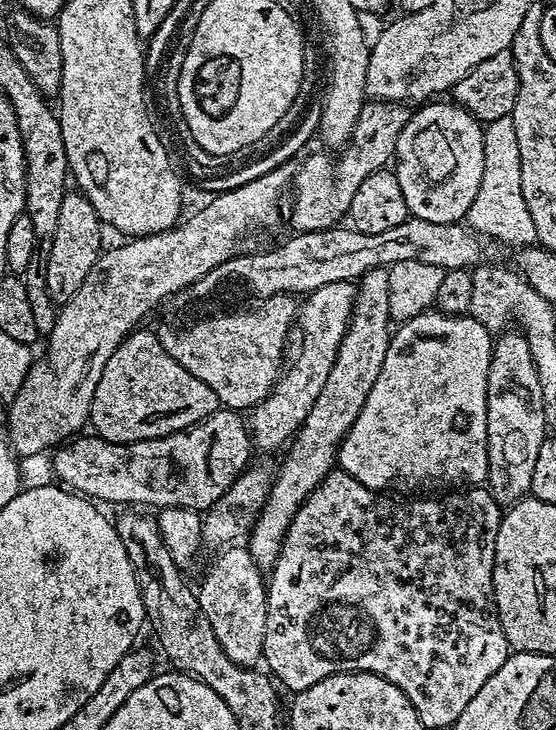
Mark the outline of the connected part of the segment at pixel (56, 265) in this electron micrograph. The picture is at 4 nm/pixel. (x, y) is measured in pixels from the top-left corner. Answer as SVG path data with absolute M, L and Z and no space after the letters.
M69 190L62 198L62 207L58 213L58 230L50 246L50 262L46 262L46 290L57 306L63 306L78 294L78 286L86 282L86 274L94 270L94 262L100 256L100 228L102 221L99 214L90 206L90 202L79 190Z

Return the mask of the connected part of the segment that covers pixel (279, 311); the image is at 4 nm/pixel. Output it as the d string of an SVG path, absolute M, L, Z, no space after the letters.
M291 295L271 296L257 305L249 312L208 316L181 328L176 324L158 328L160 344L166 354L170 354L174 362L186 366L198 382L206 382L206 386L214 390L217 401L233 410L251 410L274 387L285 363L288 331L293 331L296 322L298 304Z

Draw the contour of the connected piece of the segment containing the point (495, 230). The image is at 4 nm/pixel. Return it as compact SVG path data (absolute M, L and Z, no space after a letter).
M511 116L487 121L484 128L484 169L474 202L466 217L467 227L489 241L528 246L535 241L536 231L522 198L522 158L518 158L518 134L514 134Z

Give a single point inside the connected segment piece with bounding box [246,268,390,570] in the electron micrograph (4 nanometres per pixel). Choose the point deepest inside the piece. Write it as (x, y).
(312, 453)

